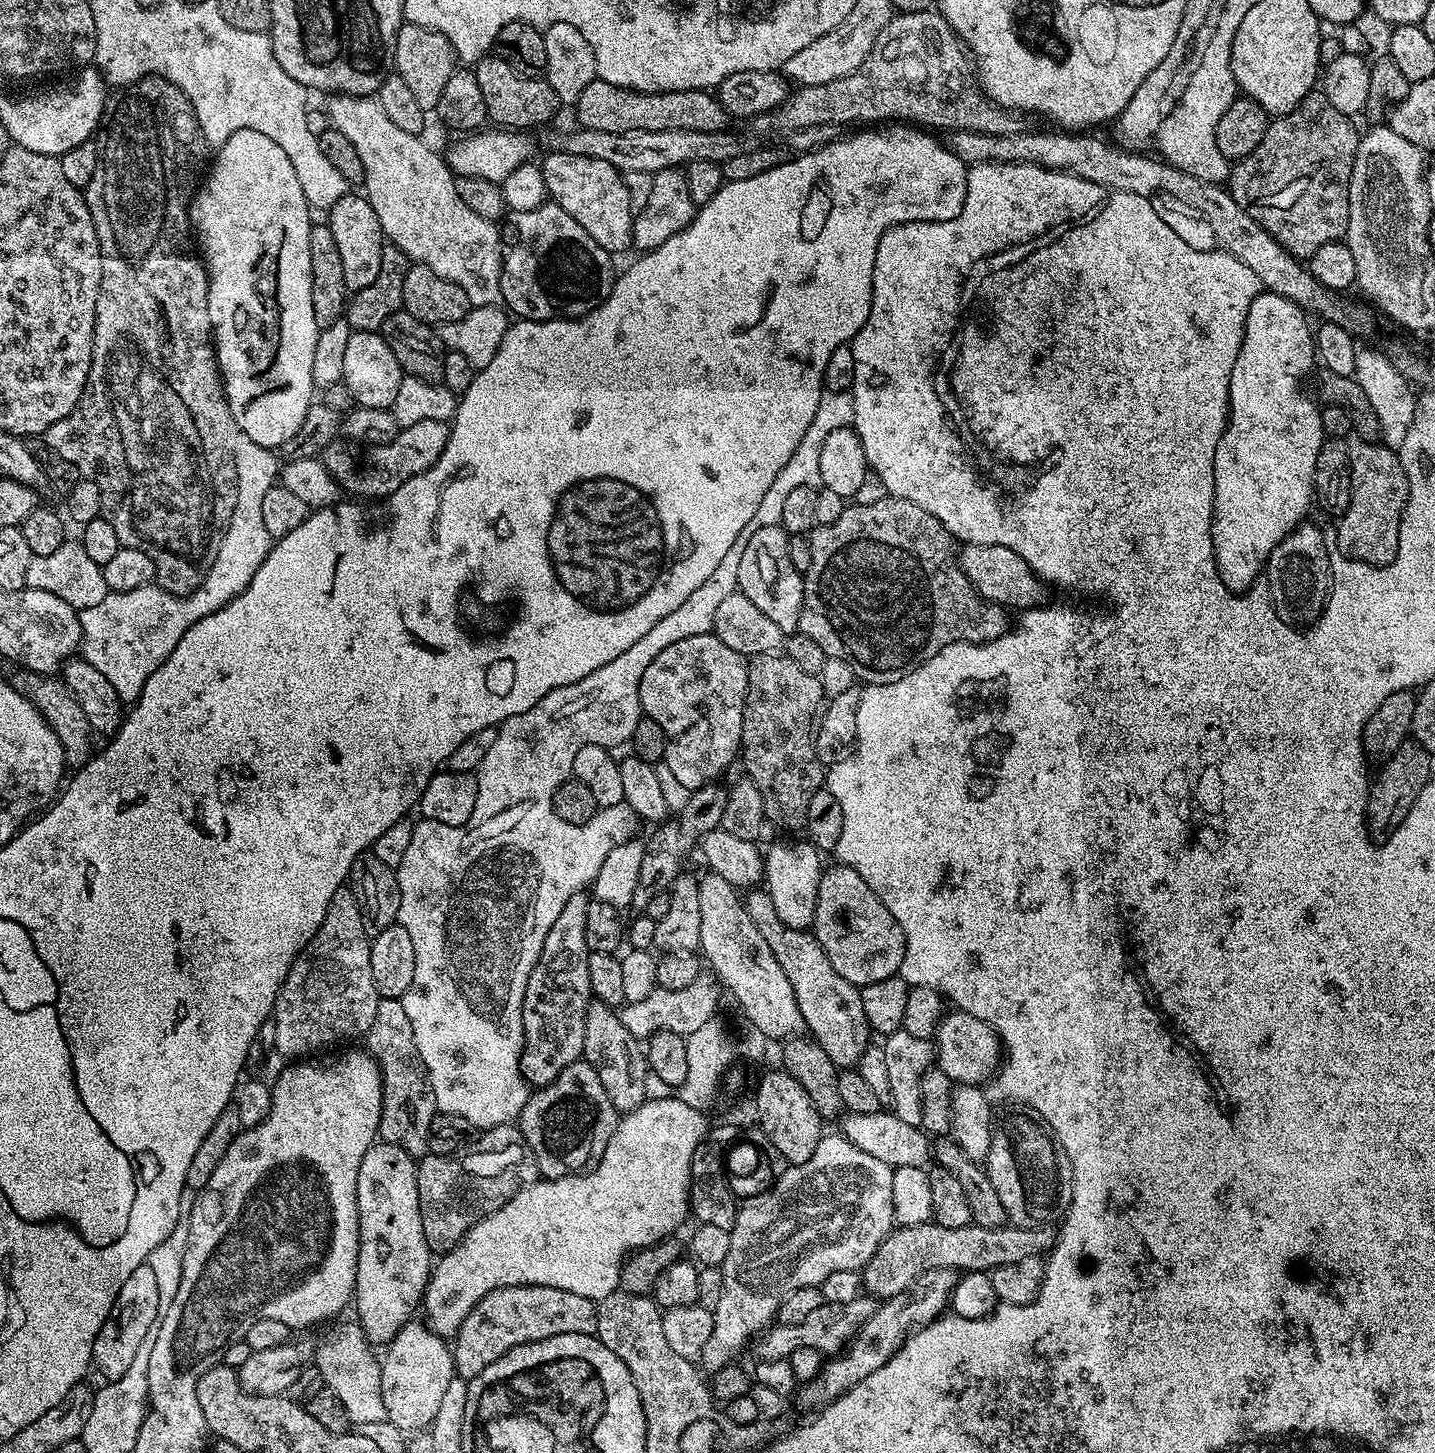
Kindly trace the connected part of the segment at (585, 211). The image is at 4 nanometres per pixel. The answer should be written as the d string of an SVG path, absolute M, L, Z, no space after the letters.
M549 151L550 154L540 164L540 173L551 203L562 206L602 250L619 254L632 248L632 222L634 210L630 206L630 192L617 168L602 158L590 158L582 154Z

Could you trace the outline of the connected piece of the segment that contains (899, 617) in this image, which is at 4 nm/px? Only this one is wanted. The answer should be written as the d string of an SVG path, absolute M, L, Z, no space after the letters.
M887 494L881 497L881 500L872 500L869 504L849 503L837 520L812 528L807 537L810 546L810 566L803 573L804 601L800 615L799 635L814 638L814 642L822 646L825 657L836 657L846 662L847 666L853 670L855 679L860 682L864 680L865 685L898 682L904 679L907 672L914 670L919 664L924 664L930 658L934 658L938 650L953 646L983 646L986 642L997 640L1010 627L1009 609L1002 604L991 604L989 600L983 600L966 578L966 574L960 568L960 561L954 548L952 552L954 537L942 526L942 522L938 522L938 518L934 518L932 514L926 514L922 506L914 506L914 502L906 502L902 498Z

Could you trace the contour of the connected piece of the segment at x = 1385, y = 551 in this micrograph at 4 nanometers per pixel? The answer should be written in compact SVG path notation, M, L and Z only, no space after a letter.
M1358 435L1347 437L1348 457L1350 458L1350 506L1339 517L1335 525L1336 546L1343 550L1345 556L1353 560L1361 560L1363 564L1389 564L1394 562L1398 554L1400 529L1402 527L1402 513L1404 503L1408 501L1408 479L1406 470L1402 466L1399 455L1382 442L1363 440Z

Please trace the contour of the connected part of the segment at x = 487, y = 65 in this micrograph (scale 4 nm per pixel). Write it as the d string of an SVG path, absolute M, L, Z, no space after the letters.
M489 54L477 60L474 71L478 86L482 90L482 98L486 98L488 120L493 125L503 126L508 130L528 130L539 124L548 124L562 108L559 98L550 90L548 81L536 76L523 76L516 72L501 56Z

